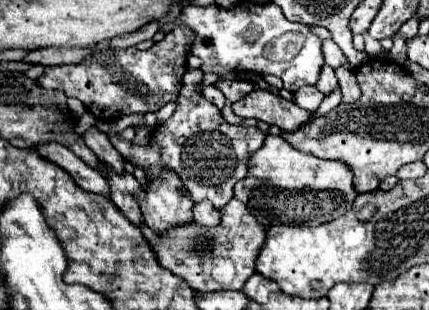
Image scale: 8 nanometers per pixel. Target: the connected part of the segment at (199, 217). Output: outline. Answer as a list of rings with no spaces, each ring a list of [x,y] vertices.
[[[202,201],[194,205],[194,221],[202,227],[218,227],[220,213],[214,209],[214,205]]]

